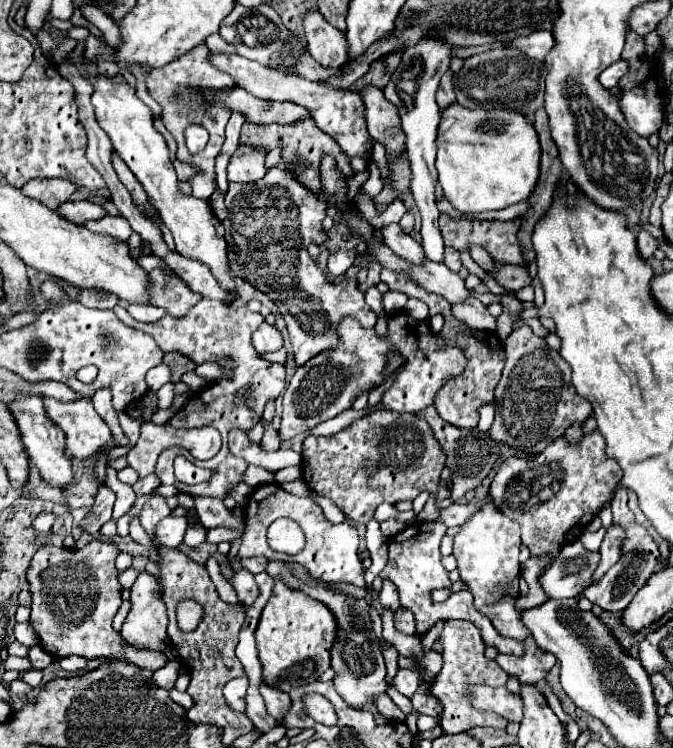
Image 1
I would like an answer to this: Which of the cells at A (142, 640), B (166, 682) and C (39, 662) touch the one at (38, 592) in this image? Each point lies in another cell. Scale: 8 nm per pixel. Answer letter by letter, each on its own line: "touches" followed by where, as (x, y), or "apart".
A: touches (136, 647)
B: touches (162, 667)
C: touches (48, 651)

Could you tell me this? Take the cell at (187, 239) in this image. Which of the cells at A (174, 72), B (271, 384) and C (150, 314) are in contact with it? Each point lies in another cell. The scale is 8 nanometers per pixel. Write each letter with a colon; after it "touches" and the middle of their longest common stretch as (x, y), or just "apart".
A: touches (199, 197)
B: touches (225, 304)
C: apart

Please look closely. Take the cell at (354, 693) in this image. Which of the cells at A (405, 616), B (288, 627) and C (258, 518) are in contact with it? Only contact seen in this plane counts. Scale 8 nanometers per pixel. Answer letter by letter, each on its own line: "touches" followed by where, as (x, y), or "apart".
A: apart
B: touches (320, 602)
C: touches (278, 560)

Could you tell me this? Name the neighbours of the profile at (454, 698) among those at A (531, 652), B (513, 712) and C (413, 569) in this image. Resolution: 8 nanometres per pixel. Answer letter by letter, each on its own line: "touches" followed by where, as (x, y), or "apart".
A: touches (501, 668)
B: touches (486, 710)
C: touches (472, 624)

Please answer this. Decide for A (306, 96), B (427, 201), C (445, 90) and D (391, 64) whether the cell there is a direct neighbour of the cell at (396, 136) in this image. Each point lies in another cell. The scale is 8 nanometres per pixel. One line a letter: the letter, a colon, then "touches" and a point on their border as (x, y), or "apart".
A: touches (364, 115)
B: touches (400, 118)
C: apart
D: touches (372, 86)

